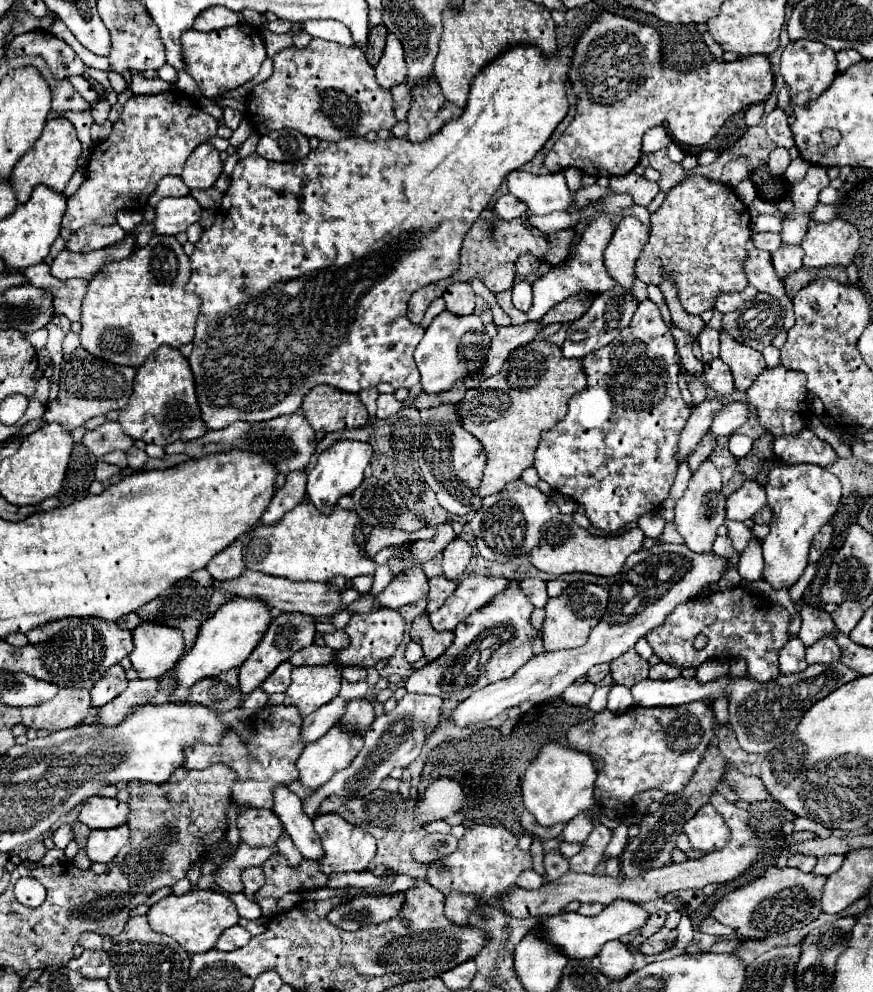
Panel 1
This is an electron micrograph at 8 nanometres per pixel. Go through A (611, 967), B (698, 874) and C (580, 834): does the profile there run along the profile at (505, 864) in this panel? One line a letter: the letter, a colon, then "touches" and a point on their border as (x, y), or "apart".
A: apart
B: touches (508, 891)
C: apart

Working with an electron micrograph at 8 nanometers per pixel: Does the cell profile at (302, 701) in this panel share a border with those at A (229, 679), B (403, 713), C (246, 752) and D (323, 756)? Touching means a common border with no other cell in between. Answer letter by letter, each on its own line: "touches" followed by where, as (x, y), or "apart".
A: apart
B: apart
C: touches (297, 708)
D: apart

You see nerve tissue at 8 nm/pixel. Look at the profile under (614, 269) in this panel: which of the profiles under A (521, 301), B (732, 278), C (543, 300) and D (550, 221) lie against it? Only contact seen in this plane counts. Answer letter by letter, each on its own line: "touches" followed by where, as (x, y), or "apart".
A: apart
B: touches (641, 252)
C: touches (602, 257)
D: apart

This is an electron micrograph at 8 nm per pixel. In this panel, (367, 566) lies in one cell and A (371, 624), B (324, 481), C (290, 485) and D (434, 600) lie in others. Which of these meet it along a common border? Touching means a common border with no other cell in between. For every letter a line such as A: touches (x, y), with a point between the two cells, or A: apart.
A: apart
B: touches (319, 510)
C: touches (283, 514)
D: apart

